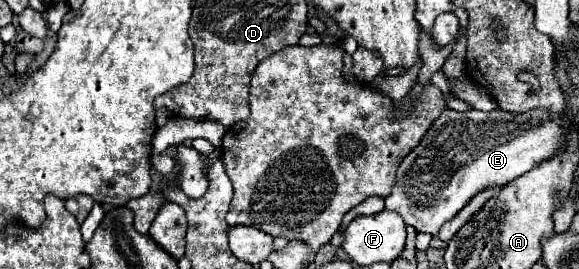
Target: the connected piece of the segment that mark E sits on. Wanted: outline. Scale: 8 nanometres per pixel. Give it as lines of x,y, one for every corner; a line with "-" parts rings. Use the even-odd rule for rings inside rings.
446,108
420,144
400,162
386,208
400,214
406,226
436,236
440,226
458,214
476,194
502,186
544,158
554,156
562,144
560,118
562,112
550,116
548,110
540,108
522,114
508,114
500,108
492,112
456,112

